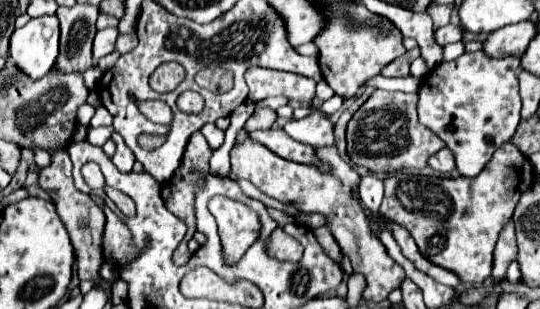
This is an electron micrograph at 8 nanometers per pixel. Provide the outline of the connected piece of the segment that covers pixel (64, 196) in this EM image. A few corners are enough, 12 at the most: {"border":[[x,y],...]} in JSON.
{"border":[[66,149],[52,153],[40,187],[52,197],[78,259],[78,277],[104,263],[102,209],[74,187]]}

